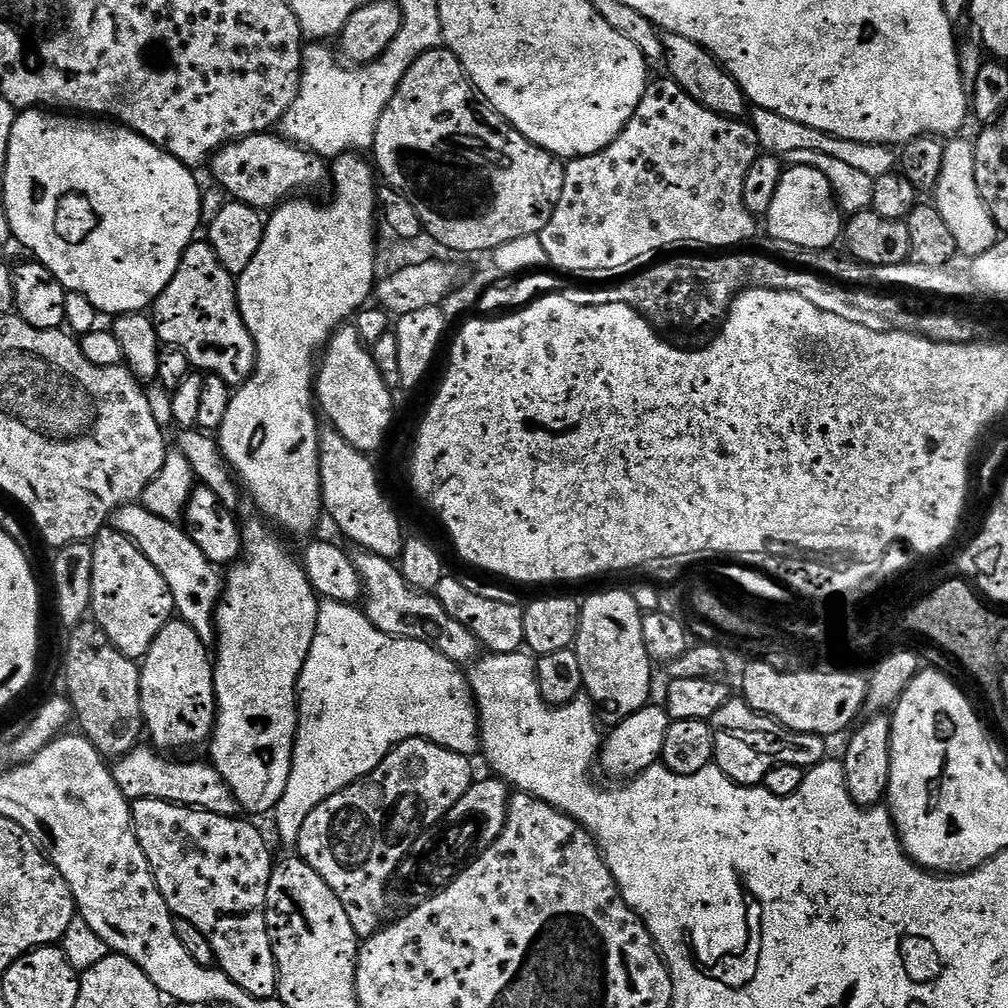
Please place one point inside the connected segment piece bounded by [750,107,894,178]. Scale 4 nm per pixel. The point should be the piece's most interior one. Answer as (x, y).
(776, 135)

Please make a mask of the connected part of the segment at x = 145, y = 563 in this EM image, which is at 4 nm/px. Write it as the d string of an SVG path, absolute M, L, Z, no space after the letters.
M104 527L91 546L94 554L91 619L126 658L143 661L154 638L158 638L158 630L173 619L176 611L170 586L166 586L166 578L154 570L150 558L138 550L134 541L115 528Z

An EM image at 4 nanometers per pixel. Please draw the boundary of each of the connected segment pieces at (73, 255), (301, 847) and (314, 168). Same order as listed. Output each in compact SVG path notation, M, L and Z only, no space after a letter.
M24 110L14 122L14 130L10 134L10 150L6 158L6 178L2 182L4 196L2 202L6 206L6 218L10 222L15 243L29 248L39 263L45 264L62 282L68 292L81 292L96 307L97 313L108 315L108 318L124 316L127 312L144 312L151 309L156 299L166 290L170 278L174 278L174 270L178 270L178 262L182 254L197 239L196 231L201 231L200 202L202 187L196 181L197 173L187 168L178 158L171 156L163 148L154 146L137 132L115 122L97 122L92 118L77 118L72 114L57 114L52 110Z
M407 740L398 745L397 748L393 748L392 751L388 753L388 757L384 759L369 776L364 776L358 782L354 782L350 786L343 788L338 794L326 798L326 802L322 802L312 811L310 818L306 818L306 822L302 822L302 834L294 846L295 851L300 851L297 852L299 859L305 860L305 862L323 878L326 886L330 886L330 890L334 890L334 894L338 894L338 898L350 918L350 926L354 926L357 937L367 938L380 931L382 925L385 923L384 911L388 908L388 883L391 882L392 875L394 875L399 868L401 871L402 865L407 861L411 853L414 842L421 839L425 832L437 827L437 825L447 817L448 812L454 804L458 802L458 800L466 794L468 788L471 787L474 781L474 775L472 775L472 768L468 764L471 764L469 757L446 750L442 746L438 746L429 740Z
M271 131L259 132L224 144L217 152L212 153L211 168L212 176L216 179L213 181L223 188L233 201L249 204L257 210L272 210L297 194L311 193L308 192L311 188L318 187L323 180L325 183L330 176L325 157L317 156L307 148L299 148L297 144L284 139L283 135L273 134Z

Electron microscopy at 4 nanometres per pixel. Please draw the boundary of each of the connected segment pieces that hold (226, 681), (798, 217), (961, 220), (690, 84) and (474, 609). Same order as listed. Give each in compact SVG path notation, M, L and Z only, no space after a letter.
M245 527L242 535L242 559L227 569L222 580L222 602L216 606L216 727L212 730L207 748L212 755L209 756L210 763L218 770L218 774L222 774L241 809L245 813L271 813L286 791L286 782L290 782L296 727L300 725L296 687L314 642L322 601L310 586L310 578L303 563L297 557L295 560L278 541L271 540L260 528Z
M789 167L778 182L778 194L766 217L767 235L774 240L790 242L799 248L827 248L842 236L842 212L832 195L830 182L813 168Z
M952 138L947 141L944 149L944 161L942 162L942 176L934 193L936 209L942 214L942 222L950 226L950 234L954 234L957 253L961 257L971 258L980 256L986 250L990 250L998 239L998 229L990 210L986 210L986 202L982 202L982 194L978 194L978 182L974 178L974 144L971 139L960 140Z
M671 34L661 35L660 42L664 47L662 64L668 67L667 75L675 84L682 86L682 90L686 90L694 102L706 106L706 110L714 114L729 118L743 117L749 111L750 105L738 82L734 82L730 73L705 48L698 46L698 42L690 42L690 38Z
M446 574L442 582L438 582L435 593L438 602L457 622L462 622L474 638L478 638L481 649L501 656L511 652L519 652L525 647L524 643L524 608L521 605L511 604L508 600L495 600L492 596L483 596L472 588L467 588L458 577Z

